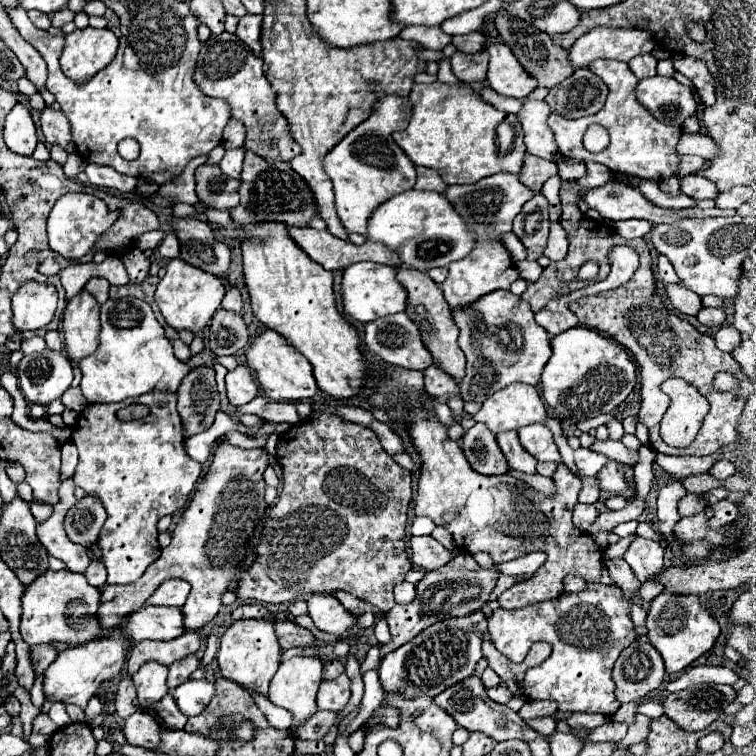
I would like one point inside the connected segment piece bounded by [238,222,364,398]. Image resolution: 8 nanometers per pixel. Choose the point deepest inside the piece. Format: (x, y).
(292, 295)

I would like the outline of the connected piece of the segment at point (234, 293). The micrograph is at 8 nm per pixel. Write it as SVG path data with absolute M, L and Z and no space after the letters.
M230 288L222 300L222 308L224 310L232 310L236 314L242 314L242 308L240 308L240 292L236 288Z

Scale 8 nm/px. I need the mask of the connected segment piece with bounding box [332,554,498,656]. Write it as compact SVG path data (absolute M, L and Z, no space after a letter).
M458 554L450 564L442 566L438 570L426 572L426 576L416 584L416 598L412 600L412 604L406 604L406 606L396 604L388 612L378 612L376 608L368 606L368 602L362 602L358 598L354 598L352 594L332 592L332 596L336 596L346 610L352 610L352 612L372 612L372 614L388 620L392 642L384 644L384 650L382 650L382 656L384 656L384 654L400 648L402 644L410 642L414 636L418 636L424 628L428 628L432 624L438 624L438 622L442 622L446 618L452 618L452 616L468 616L470 612L480 610L484 606L484 602L488 600L488 594L496 586L496 578L498 578L496 568L484 570L484 568L480 568L476 564L476 560L470 554Z

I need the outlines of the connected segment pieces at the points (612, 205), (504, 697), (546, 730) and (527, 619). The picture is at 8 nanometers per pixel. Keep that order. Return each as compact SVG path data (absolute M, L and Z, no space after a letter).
M610 180L606 182L604 186L600 188L592 188L588 190L586 194L586 204L594 210L598 210L602 214L602 218L606 220L632 220L632 218L640 218L640 220L648 220L652 224L660 224L660 222L676 222L676 220L682 220L682 218L712 218L712 216L734 216L736 212L734 210L720 210L720 208L712 208L712 210L700 210L700 208L688 208L688 210L664 210L664 208L658 208L654 204L650 204L636 188L628 186L628 184L622 184L622 182L616 182L616 180Z
M494 686L494 688L490 688L490 690L486 690L488 692L488 698L490 700L494 700L494 702L498 702L498 704L508 704L508 700L510 700L510 690L508 688L504 688L504 686Z
M532 718L532 720L528 720L528 726L540 734L554 734L554 730L556 730L554 718Z
M588 584L584 592L578 594L562 594L550 602L538 602L534 606L524 606L518 610L502 610L498 608L488 618L488 632L492 636L494 646L512 662L520 664L528 654L534 642L548 642L552 646L552 654L536 668L526 670L522 682L522 694L526 700L556 700L560 712L596 712L604 716L612 716L620 702L614 698L614 682L612 682L612 666L620 652L638 640L638 634L632 626L628 604L622 596L622 590L612 584Z

